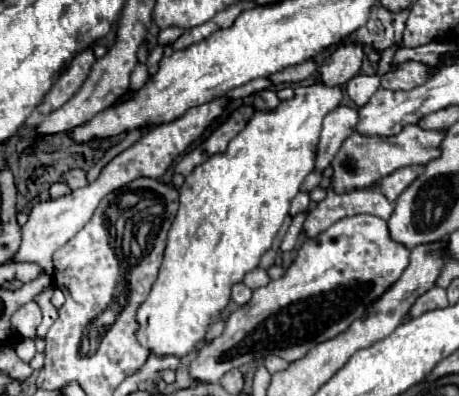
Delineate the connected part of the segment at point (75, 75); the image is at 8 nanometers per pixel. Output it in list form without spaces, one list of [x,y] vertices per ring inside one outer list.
[[[91,49],[79,53],[71,65],[65,69],[65,73],[59,77],[59,81],[51,87],[51,91],[47,93],[47,97],[43,99],[43,105],[39,105],[39,113],[47,115],[59,107],[63,107],[83,85],[83,81],[87,79],[91,65],[95,63],[95,55]]]

